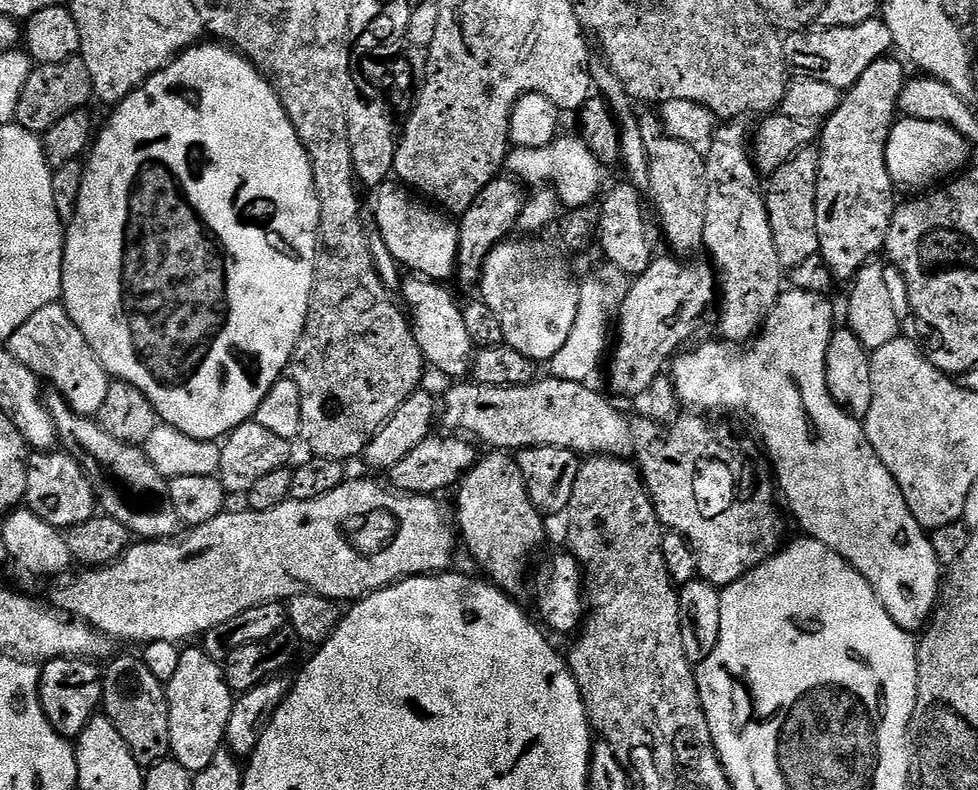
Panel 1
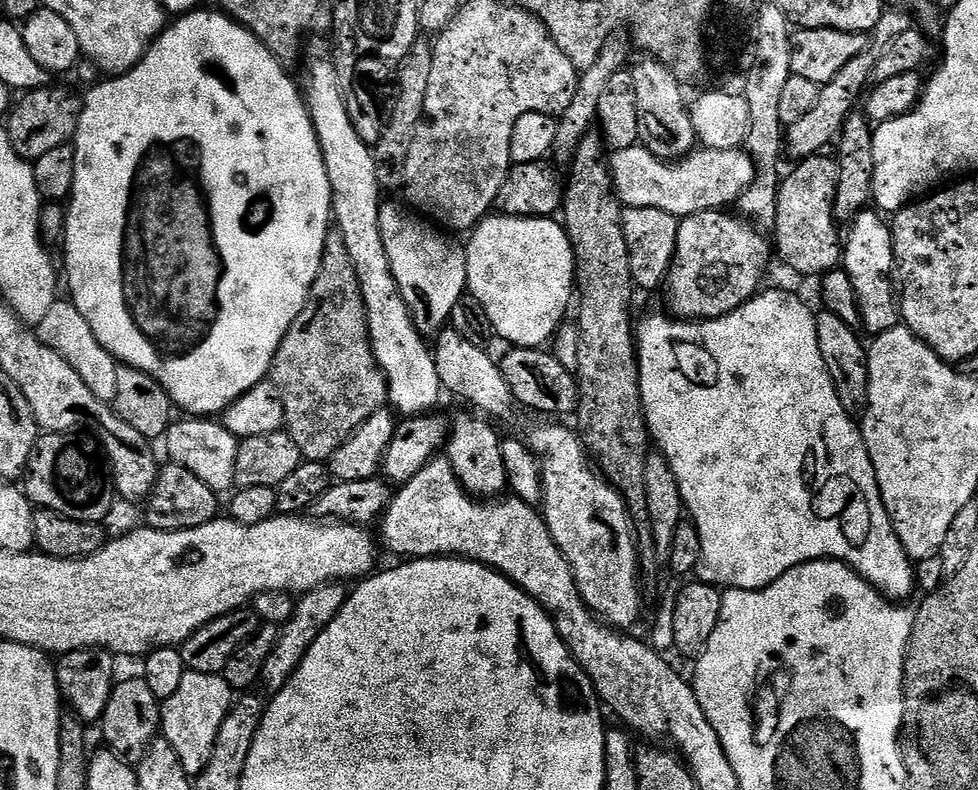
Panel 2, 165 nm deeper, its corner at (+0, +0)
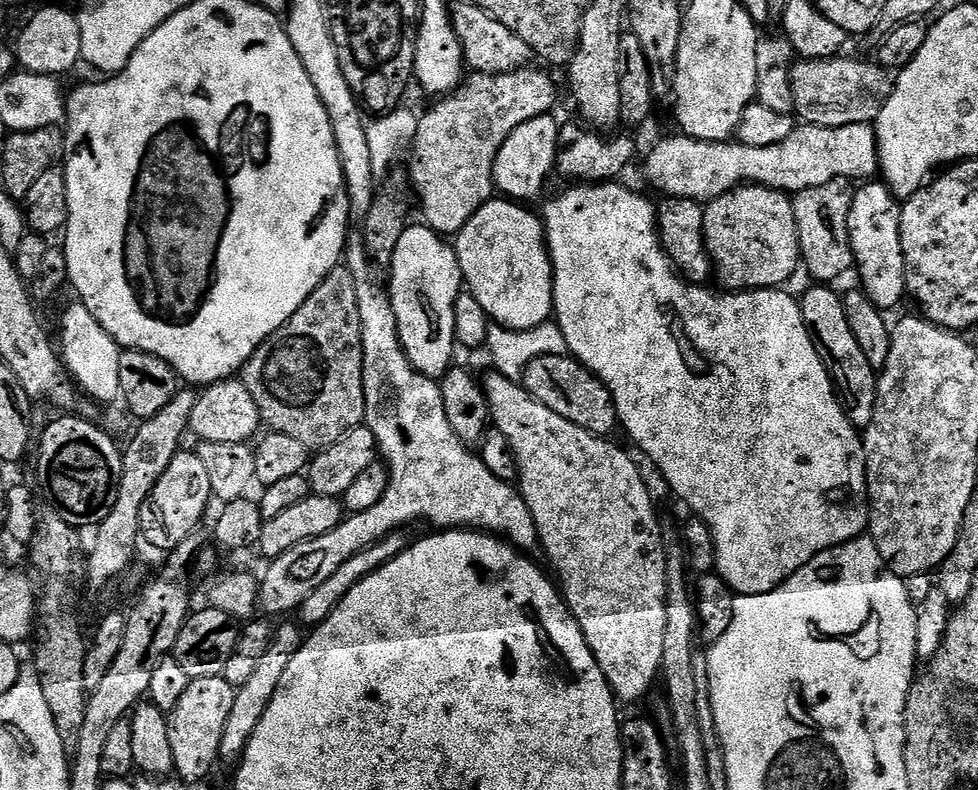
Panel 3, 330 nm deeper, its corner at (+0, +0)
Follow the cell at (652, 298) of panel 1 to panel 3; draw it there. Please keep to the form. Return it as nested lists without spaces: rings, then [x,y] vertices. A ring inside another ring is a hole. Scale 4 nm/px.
[[[741,184],[722,194],[716,200],[707,201],[704,209],[704,247],[710,261],[714,280],[723,291],[750,292],[758,288],[780,288],[801,267],[798,228],[794,218],[793,197],[761,184]]]

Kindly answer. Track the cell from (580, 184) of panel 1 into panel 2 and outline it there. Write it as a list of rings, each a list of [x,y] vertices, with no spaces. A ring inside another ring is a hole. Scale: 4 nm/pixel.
[[[637,146],[612,152],[610,171],[616,195],[624,208],[650,206],[654,210],[666,210],[666,214],[683,218],[735,205],[754,182],[756,164],[747,151],[738,148],[693,150],[687,156],[669,162],[655,156],[648,148]]]

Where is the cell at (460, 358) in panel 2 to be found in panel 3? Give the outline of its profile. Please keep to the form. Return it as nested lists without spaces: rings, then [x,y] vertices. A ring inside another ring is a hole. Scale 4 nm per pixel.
[[[495,370],[489,371],[489,376],[482,380],[482,389],[485,399],[488,400],[488,414],[491,423],[510,442],[512,453],[516,459],[518,469],[518,487],[521,496],[524,497],[526,506],[530,506],[530,514],[536,523],[536,534],[539,547],[544,548],[550,563],[556,567],[554,571],[558,587],[563,595],[564,603],[568,605],[568,611],[578,622],[606,682],[612,688],[612,695],[616,697],[621,705],[636,704],[652,688],[652,683],[657,683],[660,675],[660,663],[662,662],[662,641],[666,635],[666,606],[665,598],[668,594],[668,579],[666,573],[666,552],[660,549],[660,524],[656,521],[656,512],[652,509],[652,496],[648,493],[648,488],[644,485],[644,480],[640,477],[640,468],[623,452],[620,448],[615,448],[608,438],[591,436],[582,426],[574,426],[562,414],[554,414],[542,402],[534,399],[523,383],[508,380],[502,373]]]

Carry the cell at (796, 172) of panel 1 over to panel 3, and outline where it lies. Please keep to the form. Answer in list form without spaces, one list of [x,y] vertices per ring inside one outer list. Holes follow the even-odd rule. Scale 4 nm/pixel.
[[[831,180],[826,186],[795,193],[792,205],[798,228],[800,259],[803,271],[808,271],[816,282],[836,282],[847,268],[853,267],[852,247],[848,241],[848,219],[852,209],[853,181]]]

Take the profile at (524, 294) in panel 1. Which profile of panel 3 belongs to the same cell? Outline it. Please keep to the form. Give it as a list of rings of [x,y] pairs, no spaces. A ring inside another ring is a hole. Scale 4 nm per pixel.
[[[493,198],[488,200],[474,214],[474,218],[470,218],[470,222],[466,222],[466,226],[462,226],[462,230],[457,232],[454,237],[456,257],[464,275],[464,284],[466,285],[467,291],[471,292],[474,298],[478,298],[482,310],[486,310],[489,321],[495,322],[499,327],[513,328],[514,330],[530,330],[539,324],[549,323],[554,316],[552,310],[552,257],[548,255],[548,241],[544,234],[544,225],[541,217],[537,213],[535,216],[534,213],[527,212],[524,208],[527,207],[523,203],[513,202],[507,198]]]

